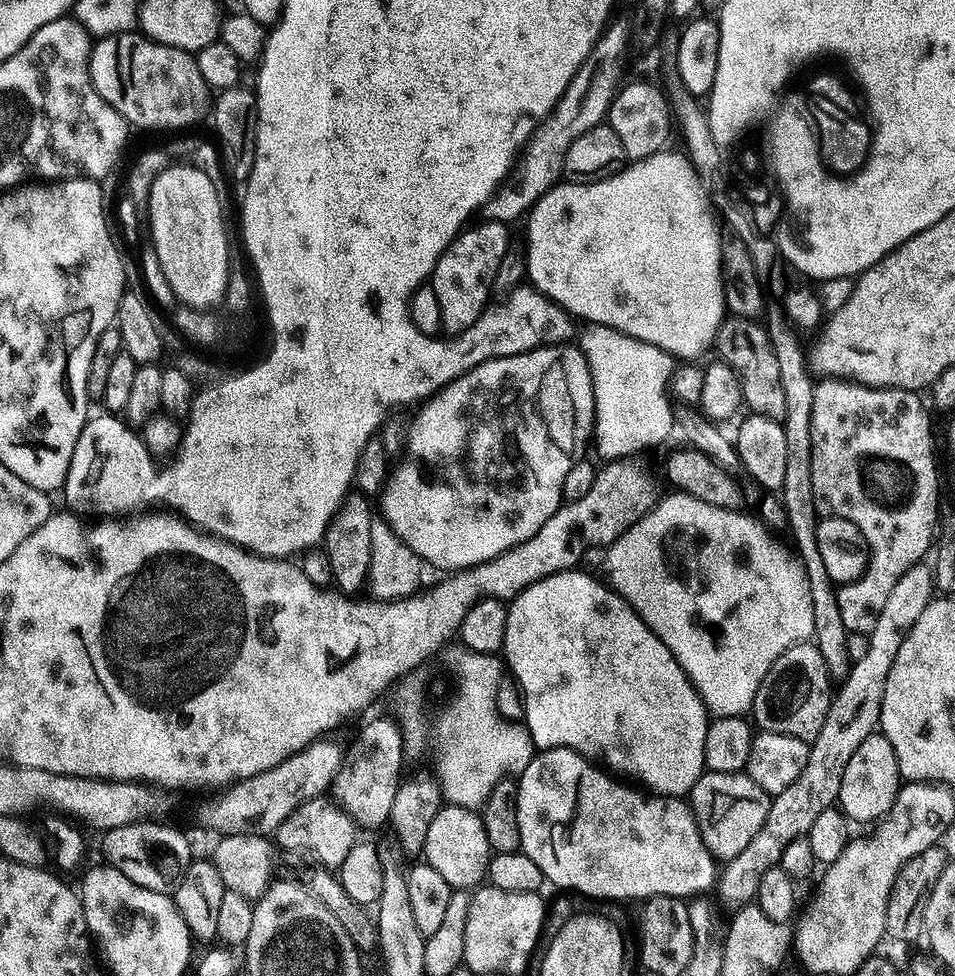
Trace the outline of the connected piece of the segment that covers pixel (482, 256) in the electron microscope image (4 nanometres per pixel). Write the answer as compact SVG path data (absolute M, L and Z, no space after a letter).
M484 220L477 228L469 227L449 244L432 268L430 285L437 295L441 310L440 322L448 334L465 332L470 326L479 324L481 316L489 307L488 295L493 295L493 284L498 266L510 249L507 223L498 220Z

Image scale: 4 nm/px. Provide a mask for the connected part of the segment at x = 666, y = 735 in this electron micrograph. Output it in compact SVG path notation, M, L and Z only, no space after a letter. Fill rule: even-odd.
M618 595L568 596L568 608L564 608L564 616L568 616L568 628L572 628L572 632L600 632L600 640L552 640L556 648L564 644L564 660L552 663L547 669L549 677L544 676L545 669L540 667L540 656L536 656L536 667L523 669L524 677L519 677L518 684L524 698L523 719L533 745L540 750L569 748L593 762L599 762L617 777L637 780L632 781L637 785L645 784L640 786L649 793L687 797L698 778L706 771L704 743L710 723L710 713L694 685L688 681L688 673L682 670L676 656L670 654L668 647L660 641L652 625L645 622ZM560 672L576 672L572 676L576 684L562 689L560 700L554 701L552 705L544 704L548 688L552 692L559 690Z

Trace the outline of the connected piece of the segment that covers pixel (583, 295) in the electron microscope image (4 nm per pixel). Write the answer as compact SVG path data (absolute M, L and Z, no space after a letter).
M665 150L655 152L641 160L631 161L618 174L605 180L591 182L557 182L548 189L548 193L527 213L528 220L528 250L527 279L531 285L544 296L549 296L556 304L561 304L574 318L580 316L588 324L610 326L627 336L638 338L642 342L650 342L674 358L684 362L695 361L717 343L720 326L726 319L726 299L724 297L724 262L726 259L726 244L720 241L720 224L716 221L716 212L712 209L712 200L708 197L705 181L701 180L695 167L683 151L671 152Z

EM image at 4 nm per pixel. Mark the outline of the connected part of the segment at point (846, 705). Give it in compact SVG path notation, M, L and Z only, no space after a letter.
M924 562L913 565L896 582L887 597L884 609L878 616L876 626L869 633L866 655L854 661L841 683L844 685L841 688L839 685L835 689L832 705L829 706L826 714L826 722L822 722L822 730L818 730L818 738L811 741L809 757L806 758L802 772L786 790L772 797L772 805L766 814L766 822L762 822L762 830L758 830L758 834L754 834L754 838L750 838L750 846L746 846L746 850L742 850L742 854L738 854L733 860L729 860L723 865L718 876L718 889L720 888L721 902L730 908L729 910L737 910L744 905L751 905L756 898L758 882L762 882L762 876L766 874L766 870L779 865L782 850L786 850L786 846L790 846L790 842L807 837L810 826L814 826L815 820L818 819L818 814L822 814L822 810L833 807L839 801L842 774L846 774L846 762L850 762L854 750L858 750L858 746L862 746L862 742L866 742L868 735L877 731L882 710L882 698L886 694L886 678L890 678L890 666L894 666L894 660L897 658L902 642L905 641L906 634L913 628L919 615L922 614L933 597L934 574L931 567L926 565L927 563Z

